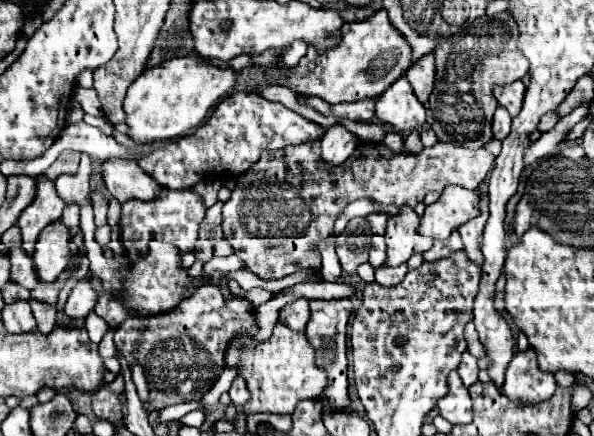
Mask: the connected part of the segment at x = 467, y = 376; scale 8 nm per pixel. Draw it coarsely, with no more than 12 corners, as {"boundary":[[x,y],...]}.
{"boundary":[[469,351],[463,353],[457,373],[465,387],[477,381],[479,365]]}

